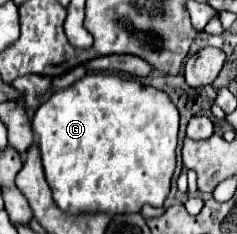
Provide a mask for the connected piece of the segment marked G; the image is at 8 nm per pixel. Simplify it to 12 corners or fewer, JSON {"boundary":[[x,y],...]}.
{"boundary":[[87,74],[31,124],[63,212],[163,206],[179,112]]}

